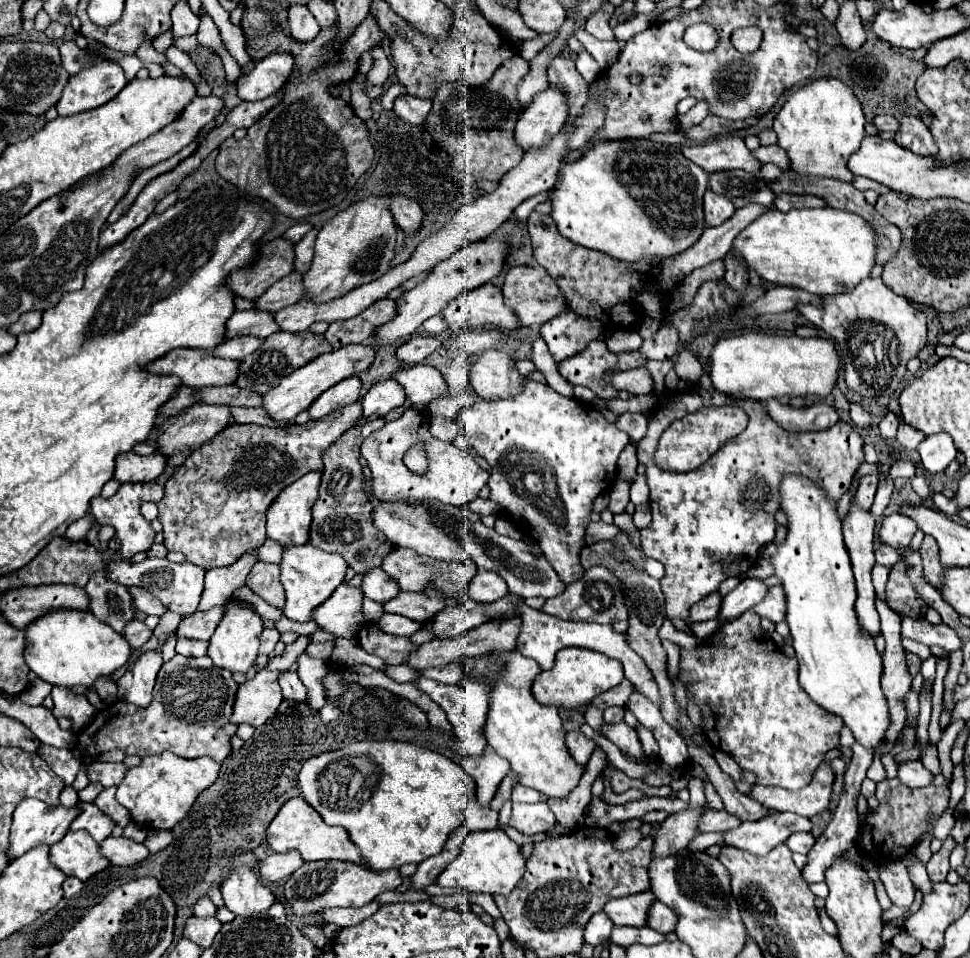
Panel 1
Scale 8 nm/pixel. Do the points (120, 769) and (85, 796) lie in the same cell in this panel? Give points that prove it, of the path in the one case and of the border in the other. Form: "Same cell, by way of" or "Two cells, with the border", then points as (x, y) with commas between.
Two cells, with the border (89, 782), (101, 783), (105, 788)

